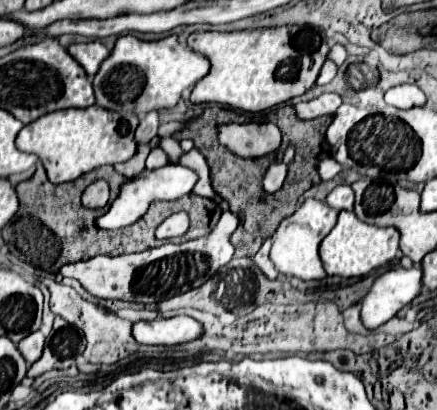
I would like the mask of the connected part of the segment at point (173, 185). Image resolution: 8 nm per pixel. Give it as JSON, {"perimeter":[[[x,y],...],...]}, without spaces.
{"perimeter":[[[165,165],[161,169],[155,171],[143,171],[137,177],[133,177],[129,183],[125,183],[121,187],[121,193],[117,197],[117,201],[109,207],[109,211],[105,215],[101,215],[97,219],[97,225],[101,229],[123,229],[133,225],[135,221],[139,221],[143,217],[143,213],[149,209],[149,203],[153,201],[171,201],[171,199],[179,199],[183,195],[193,193],[193,187],[197,183],[197,173],[183,167],[183,165]]]}

